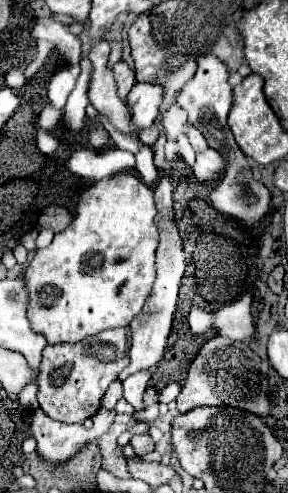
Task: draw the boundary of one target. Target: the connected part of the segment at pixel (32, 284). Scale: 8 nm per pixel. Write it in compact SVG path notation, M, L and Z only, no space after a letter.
M130 172L100 180L80 194L72 224L58 232L48 248L36 250L24 274L30 292L28 320L36 332L46 336L48 344L72 344L108 328L128 326L130 320L138 316L154 282L154 254L158 246L154 216L156 206L152 188Z

